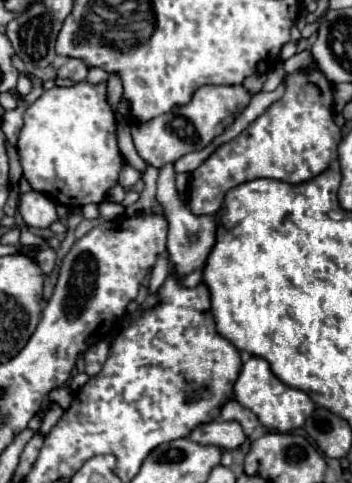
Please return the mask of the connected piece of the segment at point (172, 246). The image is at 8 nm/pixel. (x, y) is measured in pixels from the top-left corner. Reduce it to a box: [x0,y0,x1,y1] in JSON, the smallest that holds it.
[157,164,215,278]

